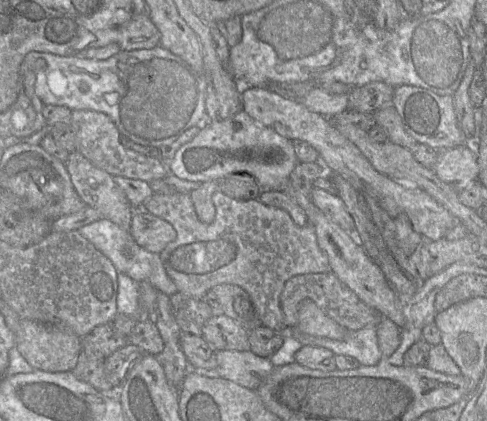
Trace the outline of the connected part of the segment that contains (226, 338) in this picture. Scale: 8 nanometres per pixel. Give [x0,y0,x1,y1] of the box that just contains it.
[201,314,250,350]

